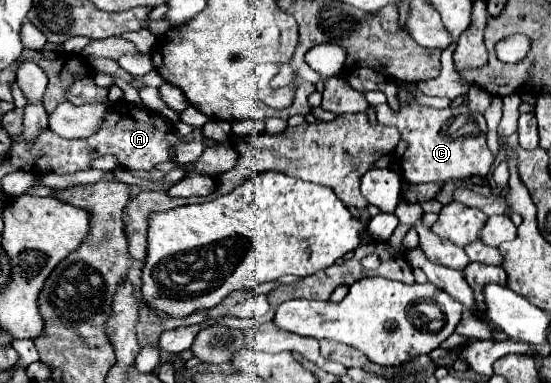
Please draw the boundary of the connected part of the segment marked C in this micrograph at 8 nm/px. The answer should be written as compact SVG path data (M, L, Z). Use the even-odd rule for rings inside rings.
M388 103L376 107L377 122L383 125L395 126L399 129L401 137L409 143L405 155L401 157L401 169L403 177L411 183L445 183L451 179L467 179L467 177L487 177L491 171L495 157L487 147L487 123L481 113L471 111L467 105L455 107L455 109L433 109L423 107L417 103L401 105L399 111L393 111Z

